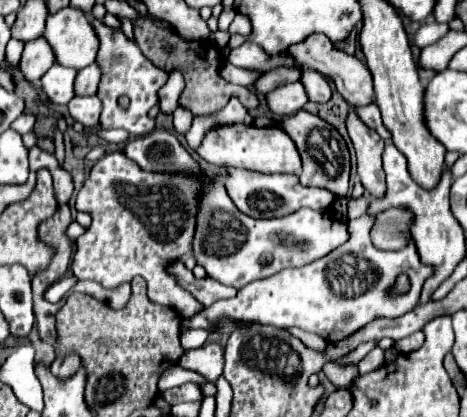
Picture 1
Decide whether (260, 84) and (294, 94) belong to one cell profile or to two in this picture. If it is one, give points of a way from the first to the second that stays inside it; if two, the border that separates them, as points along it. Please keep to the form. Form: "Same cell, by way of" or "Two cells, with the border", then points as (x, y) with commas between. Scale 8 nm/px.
Two cells, with the border (266, 95), (273, 89), (285, 86), (286, 84), (291, 84), (292, 82), (299, 81)

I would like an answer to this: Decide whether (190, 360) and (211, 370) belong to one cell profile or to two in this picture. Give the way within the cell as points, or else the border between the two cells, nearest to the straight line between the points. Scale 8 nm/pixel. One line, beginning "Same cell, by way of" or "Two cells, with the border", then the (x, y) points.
Same cell, by way of (202, 360)

